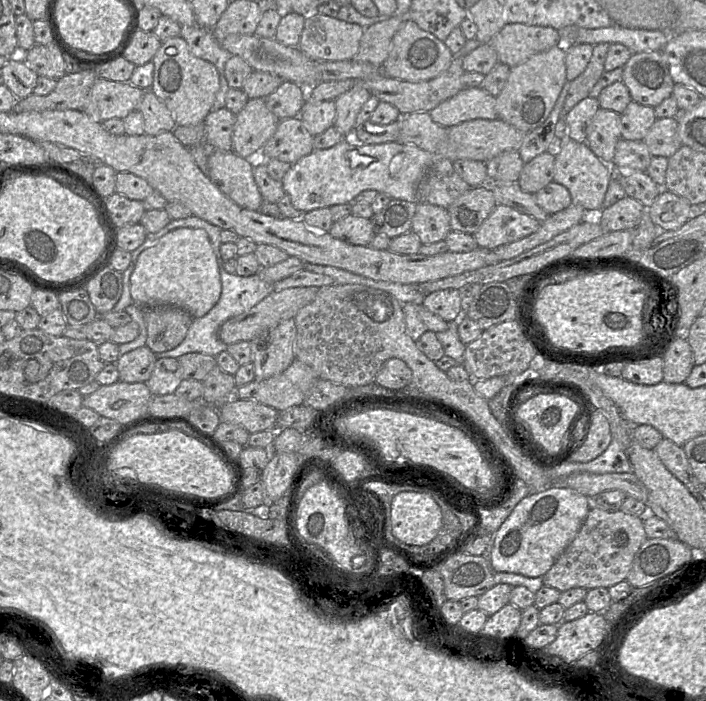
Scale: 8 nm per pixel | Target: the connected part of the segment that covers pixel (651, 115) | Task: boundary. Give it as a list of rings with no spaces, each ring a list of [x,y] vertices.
[[[632,100],[621,116],[621,137],[626,140],[644,140],[657,119],[655,109]]]

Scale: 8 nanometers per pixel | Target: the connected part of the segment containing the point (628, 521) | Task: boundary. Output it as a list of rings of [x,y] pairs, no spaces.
[[[592,507],[574,540],[558,557],[547,573],[542,576],[543,585],[550,586],[560,592],[572,588],[587,590],[598,587],[609,588],[627,578],[634,556],[646,539],[642,517],[627,514],[621,510],[607,511]]]

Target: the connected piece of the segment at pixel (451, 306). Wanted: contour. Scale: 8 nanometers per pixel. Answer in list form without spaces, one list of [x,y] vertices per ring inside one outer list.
[[[445,289],[425,294],[422,305],[447,323],[457,322],[462,316],[459,290]]]

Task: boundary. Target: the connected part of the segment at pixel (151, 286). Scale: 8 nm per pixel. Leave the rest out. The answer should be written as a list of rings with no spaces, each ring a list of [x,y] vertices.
[[[176,228],[162,236],[154,246],[142,251],[130,276],[130,294],[133,304],[139,307],[177,306],[193,318],[199,318],[208,313],[220,298],[221,278],[207,232],[201,228]]]

